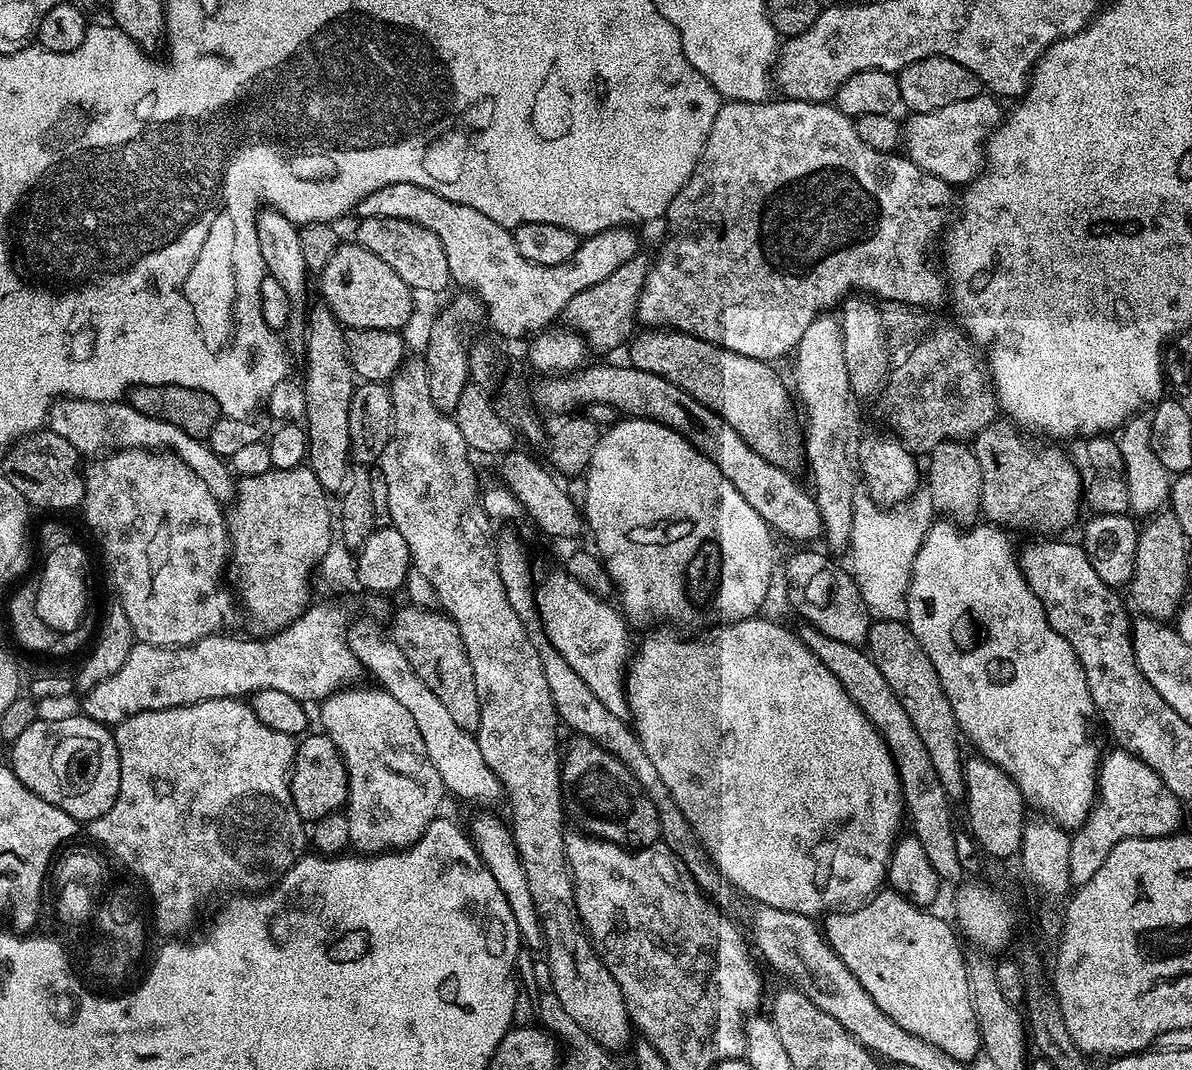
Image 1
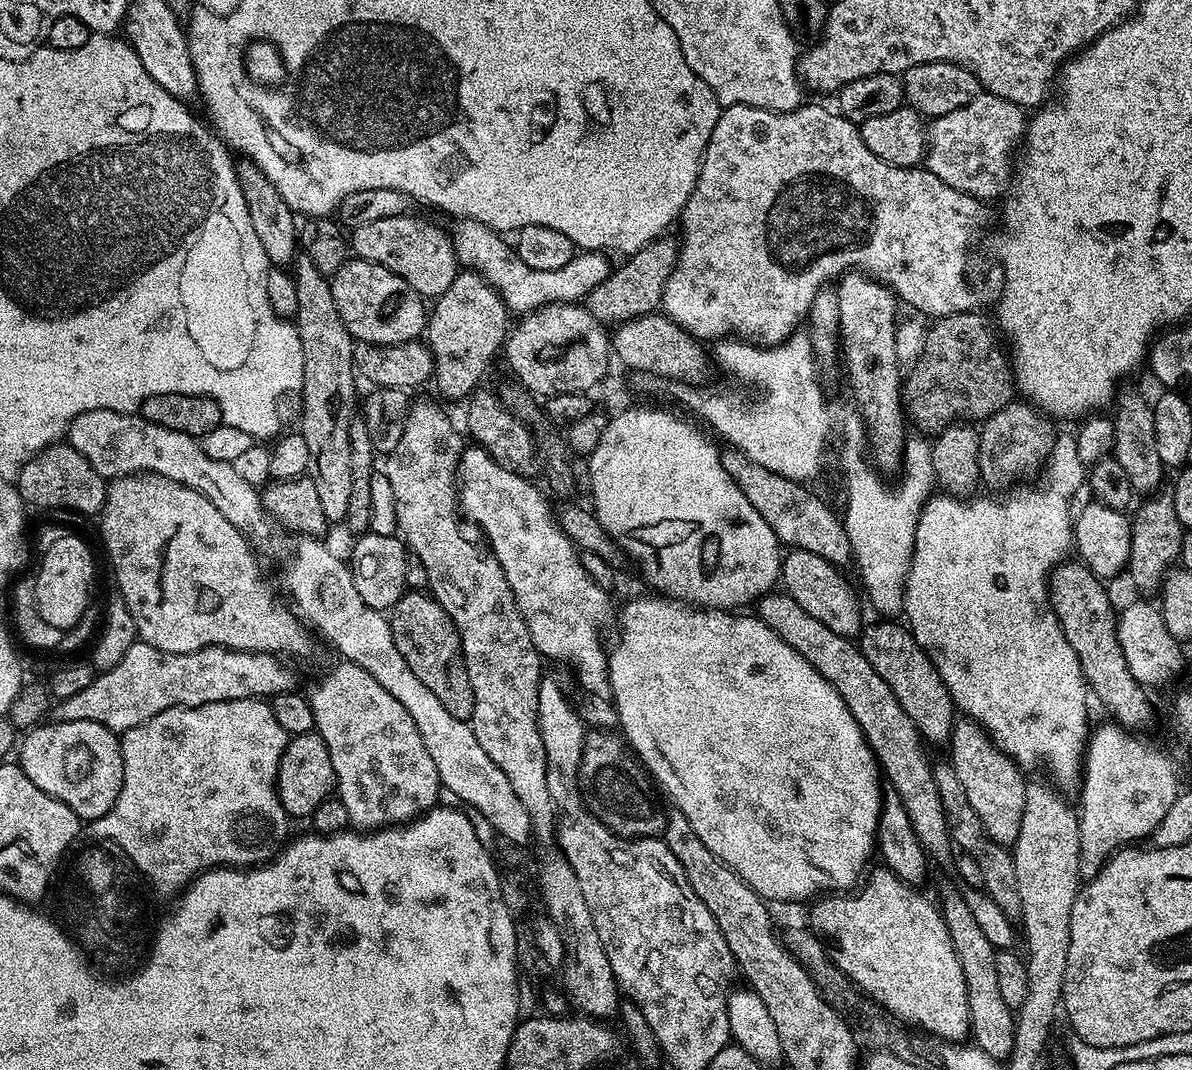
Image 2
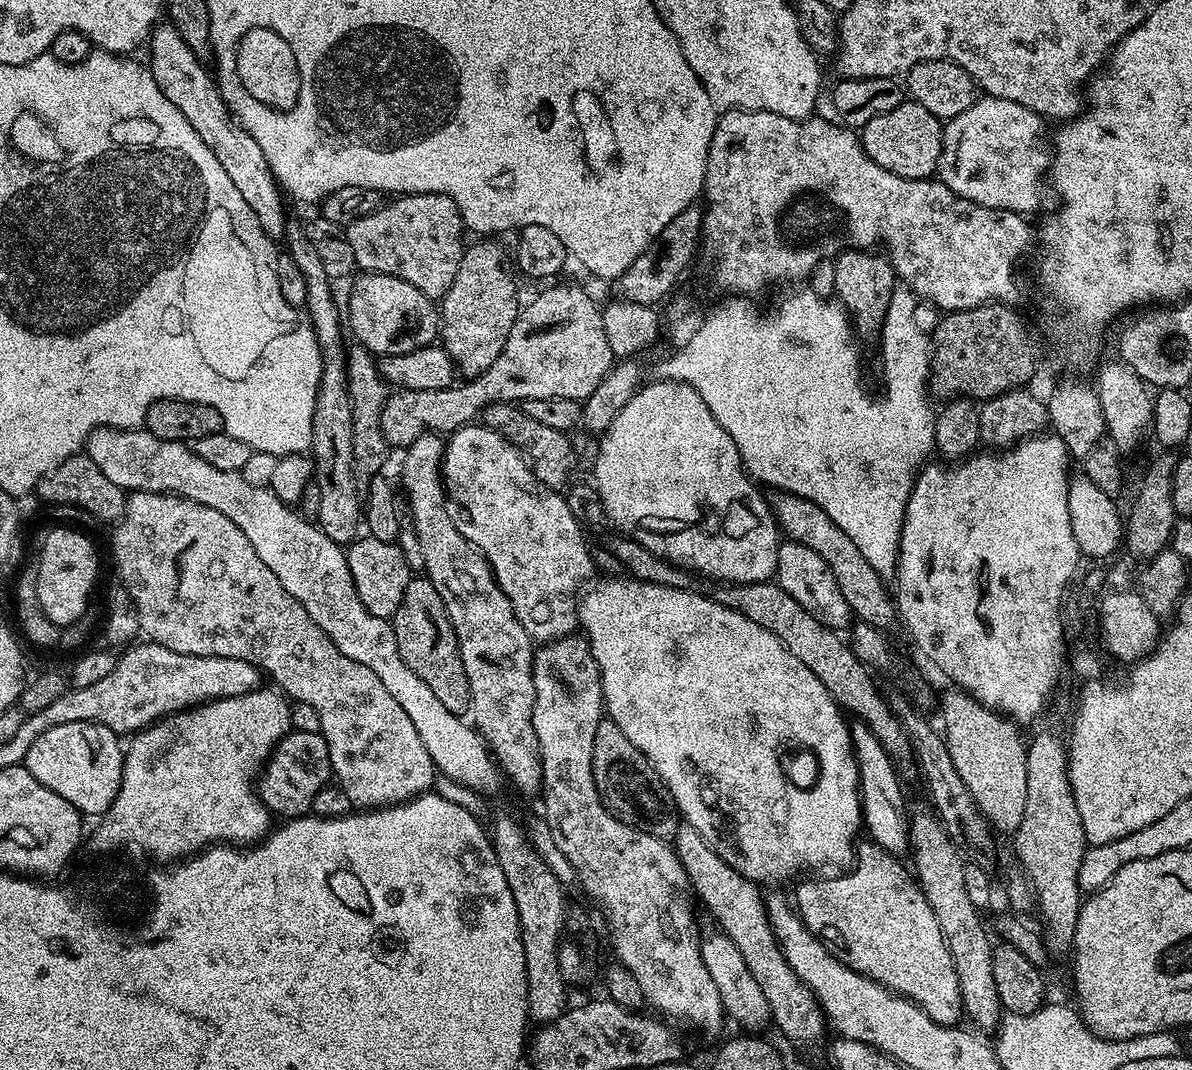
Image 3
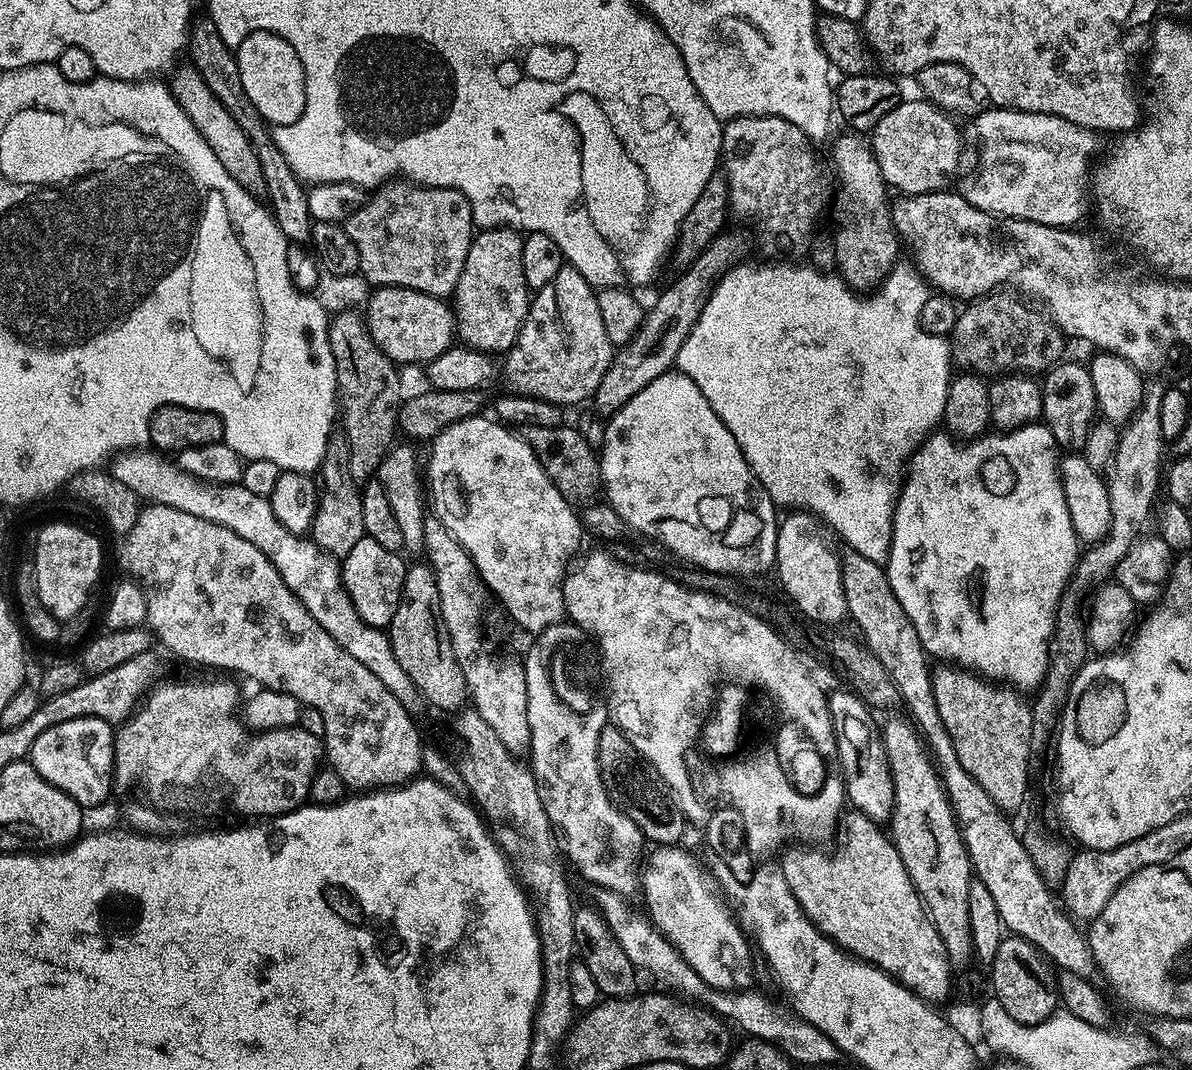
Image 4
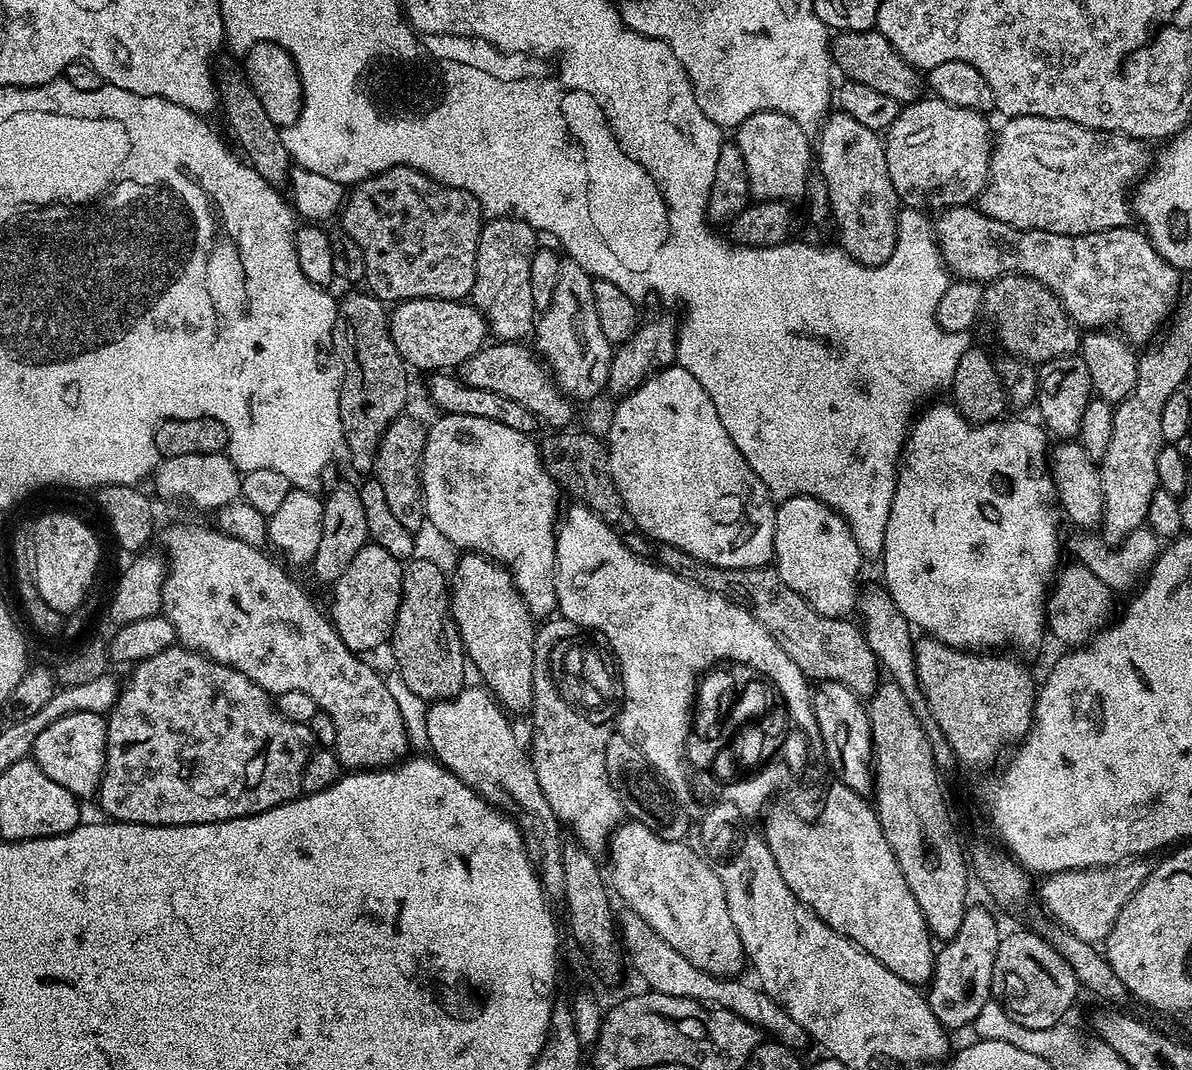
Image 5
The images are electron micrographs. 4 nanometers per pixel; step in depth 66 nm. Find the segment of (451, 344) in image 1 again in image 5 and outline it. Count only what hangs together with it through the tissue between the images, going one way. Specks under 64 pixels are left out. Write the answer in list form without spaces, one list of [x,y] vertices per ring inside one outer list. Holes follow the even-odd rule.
[[[493,217],[481,227],[470,300],[484,314],[489,331],[497,341],[520,342],[533,331],[536,311],[531,295],[530,262],[538,247],[536,239],[538,234],[534,228],[512,217]]]

